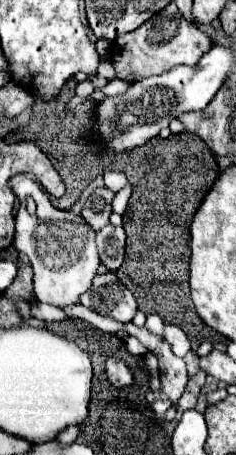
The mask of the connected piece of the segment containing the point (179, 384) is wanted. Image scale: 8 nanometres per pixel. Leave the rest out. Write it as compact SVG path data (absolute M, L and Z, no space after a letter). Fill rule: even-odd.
M127 323L125 331L133 337L137 337L147 347L147 351L151 351L159 359L161 391L165 391L171 397L173 405L177 405L177 399L181 397L181 393L185 391L185 385L189 381L185 361L181 357L173 355L167 341L163 341L157 335L149 333L145 327L135 327L133 323Z

